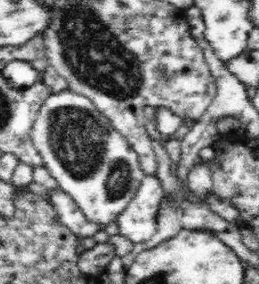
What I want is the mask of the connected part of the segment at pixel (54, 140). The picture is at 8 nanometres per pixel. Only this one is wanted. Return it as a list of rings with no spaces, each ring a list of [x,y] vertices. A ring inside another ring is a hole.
[[[73,90],[46,99],[34,122],[33,139],[61,190],[78,202],[88,219],[106,224],[115,221],[145,181],[138,152],[132,144],[91,99]]]

